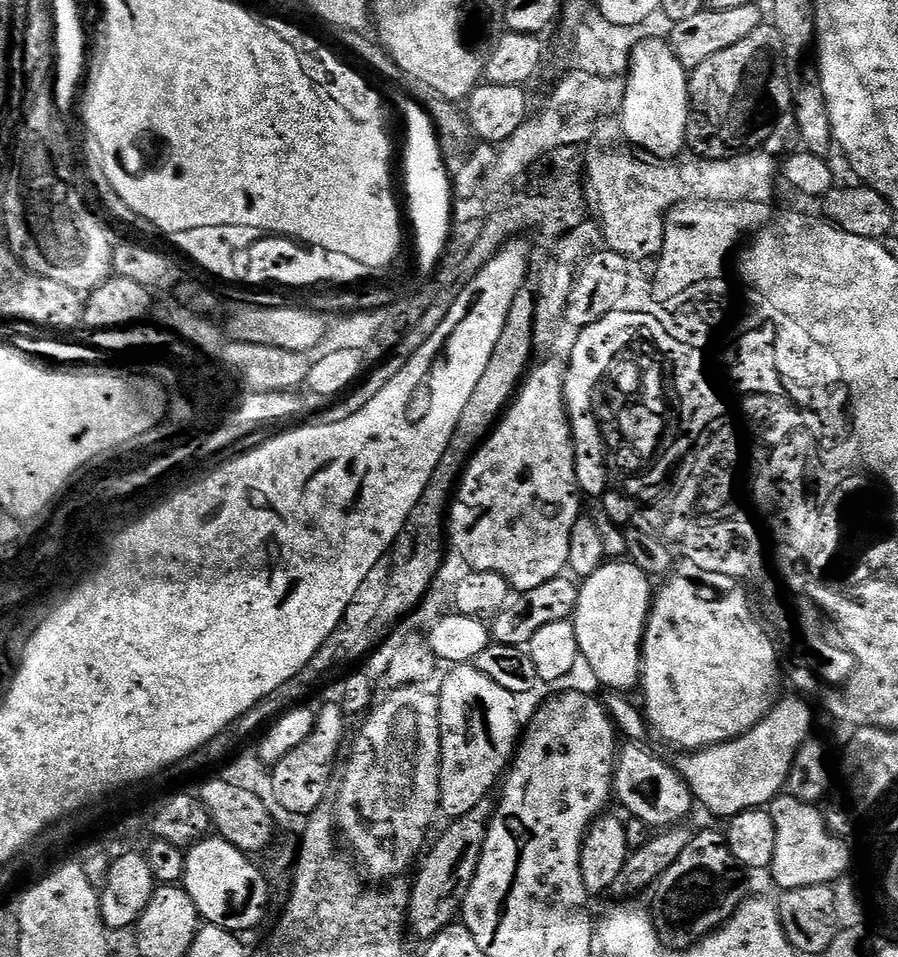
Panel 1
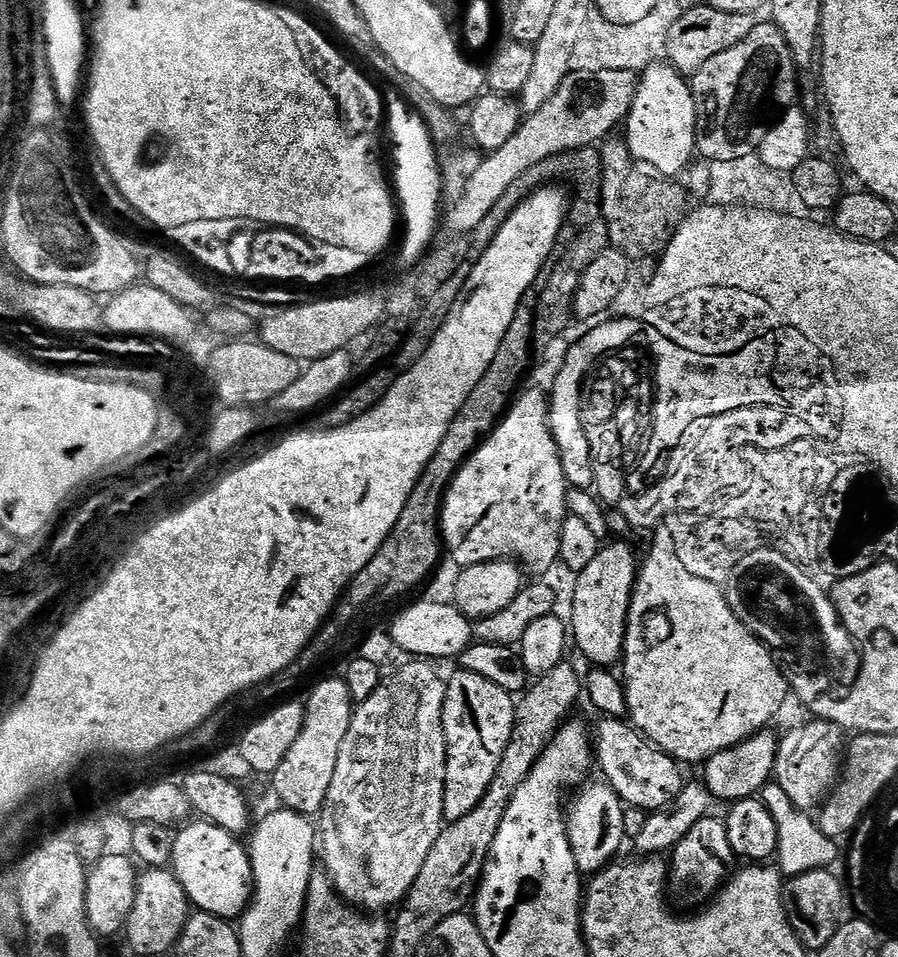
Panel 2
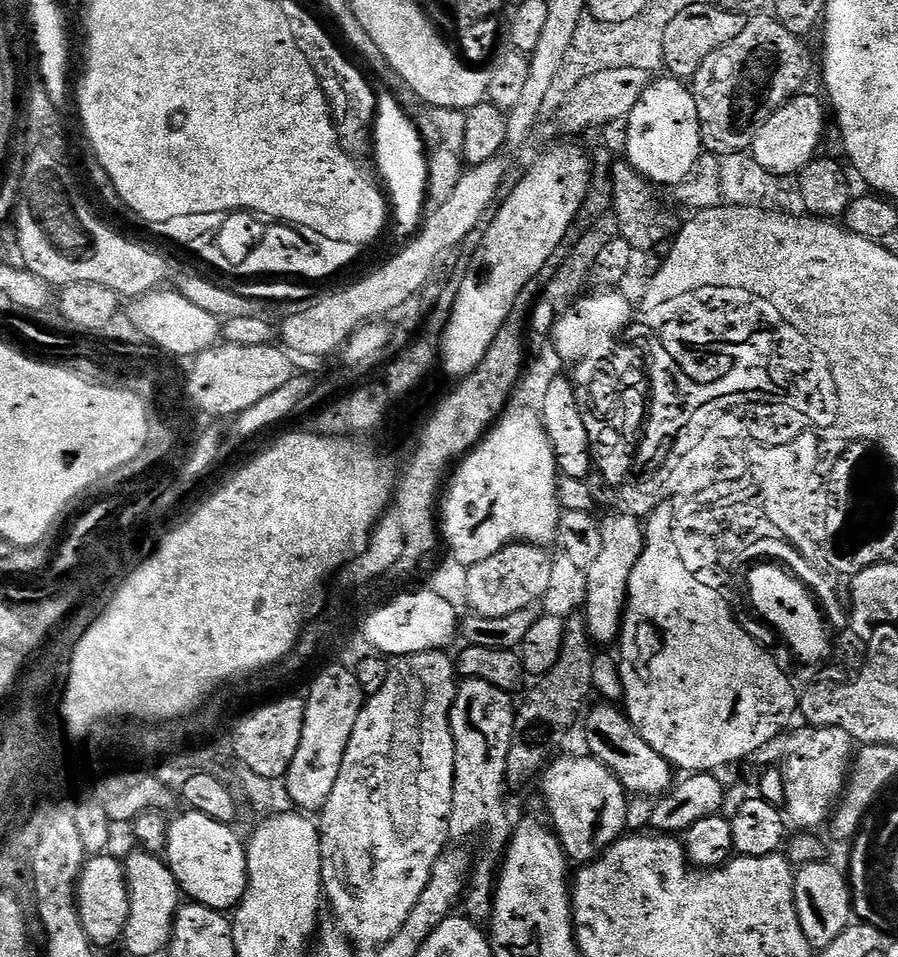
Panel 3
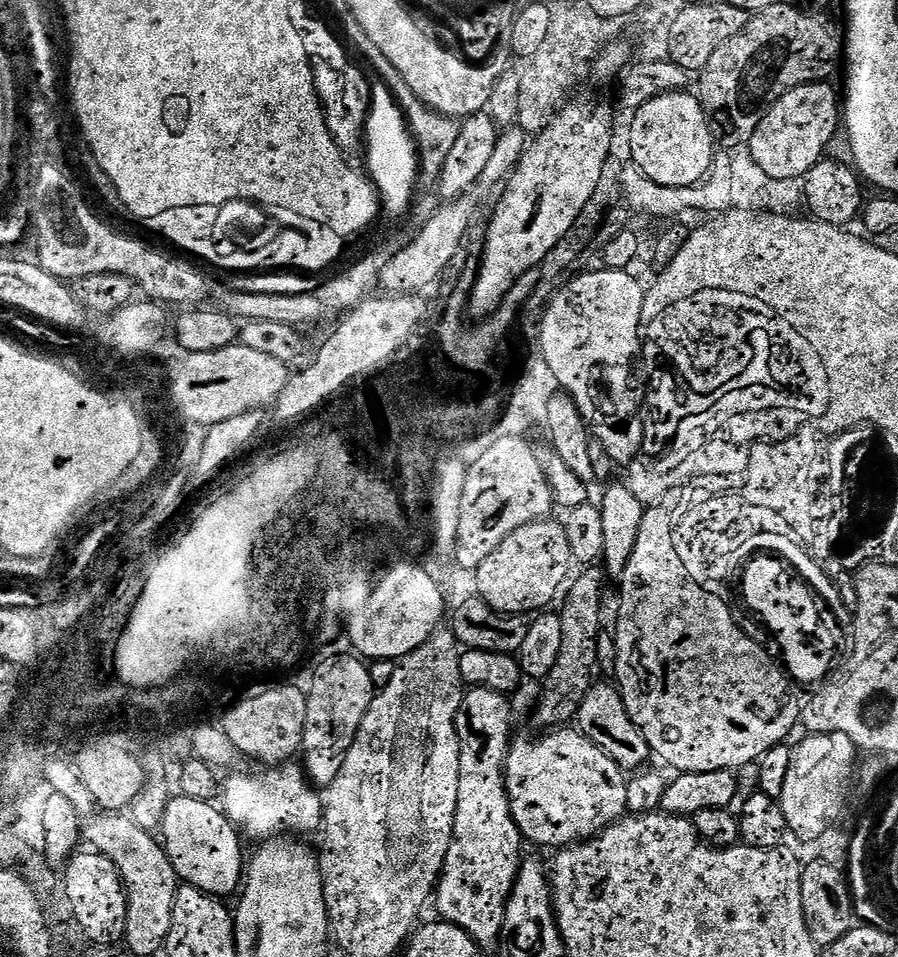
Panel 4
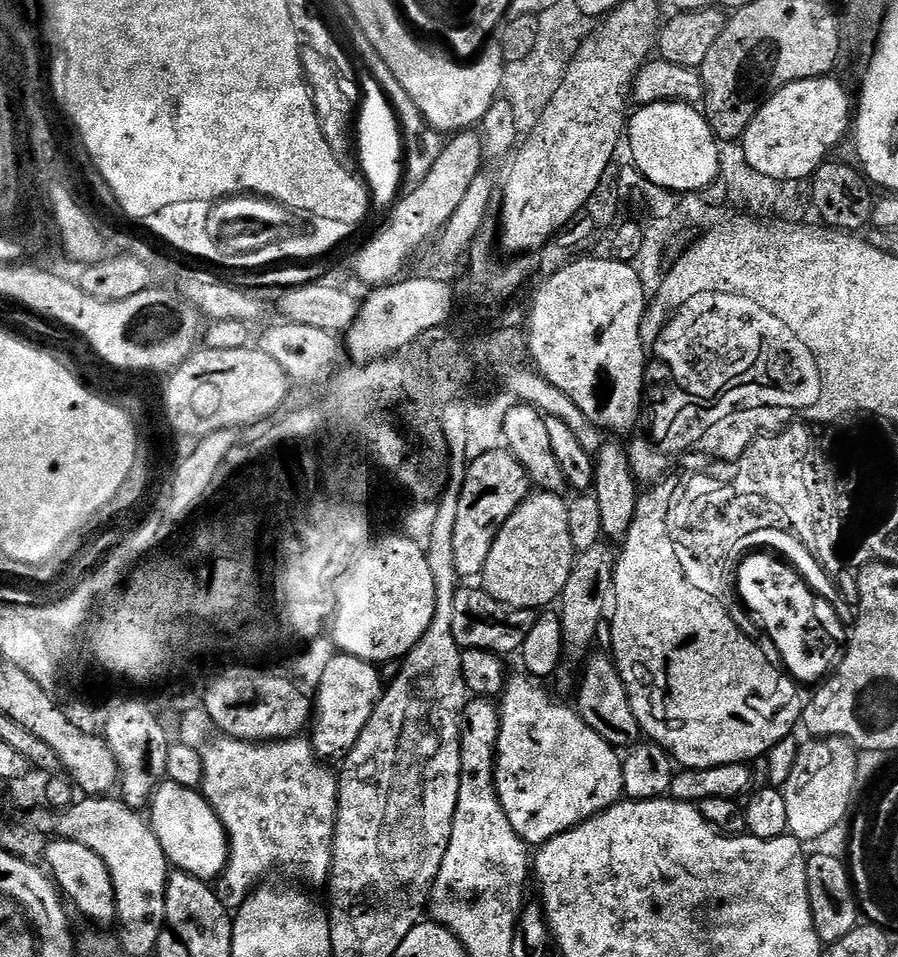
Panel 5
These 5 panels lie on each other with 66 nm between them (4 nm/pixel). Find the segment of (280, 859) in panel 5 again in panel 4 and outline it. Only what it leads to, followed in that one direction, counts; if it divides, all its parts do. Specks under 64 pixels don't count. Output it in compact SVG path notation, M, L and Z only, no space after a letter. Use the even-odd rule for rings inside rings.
M285 762L260 771L264 772L233 771L223 777L218 788L218 804L228 821L255 842L281 834L319 833L324 822L324 802L303 767L296 762Z

